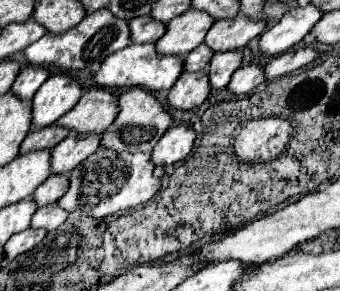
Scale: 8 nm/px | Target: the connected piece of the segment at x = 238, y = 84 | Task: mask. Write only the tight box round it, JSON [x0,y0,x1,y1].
[226,66,264,96]

